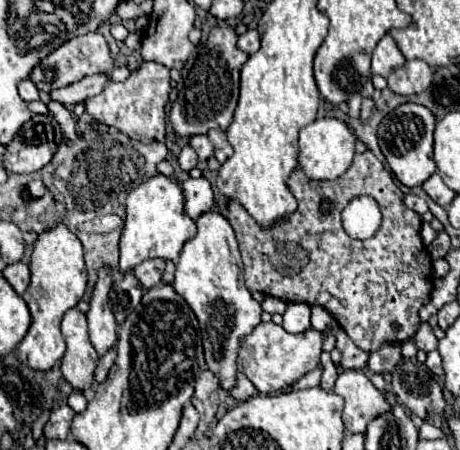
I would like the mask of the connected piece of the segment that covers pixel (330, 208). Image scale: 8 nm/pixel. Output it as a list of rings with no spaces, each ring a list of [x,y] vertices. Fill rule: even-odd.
[[[370,152],[356,154],[352,166],[334,180],[314,182],[300,168],[296,168],[288,180],[288,190],[298,200],[298,208],[292,214],[286,214],[270,228],[262,228],[238,200],[228,202],[228,220],[236,232],[240,254],[244,262],[246,288],[250,292],[262,292],[266,296],[280,298],[282,302],[306,302],[326,308],[342,326],[342,330],[354,340],[364,352],[376,352],[384,344],[404,344],[414,340],[414,334],[420,326],[418,310],[428,304],[432,292],[432,258],[420,238],[422,218],[414,210],[408,210],[402,204],[404,192],[394,184],[392,174],[382,166],[382,162]],[[360,194],[368,194],[378,200],[382,210],[382,226],[370,240],[354,240],[342,228],[342,208]]]

